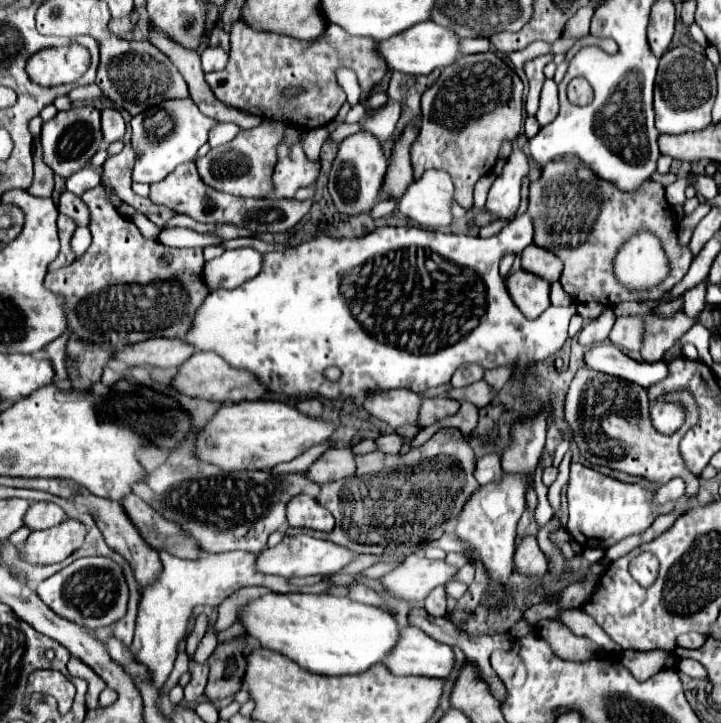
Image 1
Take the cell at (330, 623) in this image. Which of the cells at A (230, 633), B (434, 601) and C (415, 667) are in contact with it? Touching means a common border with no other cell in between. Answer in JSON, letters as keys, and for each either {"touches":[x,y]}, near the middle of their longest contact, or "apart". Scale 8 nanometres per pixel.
{"A":{"touches":[242,624]},"B":"apart","C":{"touches":[392,646]}}

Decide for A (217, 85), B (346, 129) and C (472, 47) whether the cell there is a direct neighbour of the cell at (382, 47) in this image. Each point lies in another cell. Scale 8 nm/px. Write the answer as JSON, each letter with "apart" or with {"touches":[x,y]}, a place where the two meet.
{"A":{"touches":[380,57]},"B":"apart","C":{"touches":[459,46]}}

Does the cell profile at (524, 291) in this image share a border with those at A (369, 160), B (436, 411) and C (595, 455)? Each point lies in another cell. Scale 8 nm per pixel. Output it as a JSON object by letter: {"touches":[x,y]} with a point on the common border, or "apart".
{"A":"apart","B":"apart","C":"apart"}

